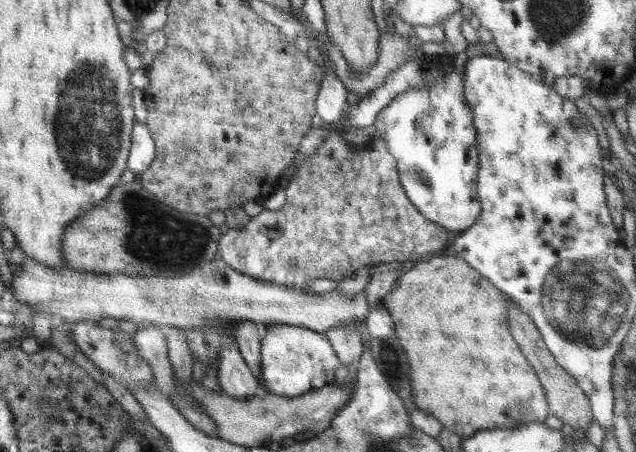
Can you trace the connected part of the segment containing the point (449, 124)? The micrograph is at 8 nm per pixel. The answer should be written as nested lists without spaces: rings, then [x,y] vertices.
[[[451,54],[439,57],[437,80],[429,88],[409,90],[399,93],[375,119],[377,137],[396,161],[399,181],[403,191],[411,203],[419,209],[419,213],[443,227],[452,236],[469,229],[477,221],[481,213],[481,202],[477,194],[477,175],[479,175],[479,144],[477,130],[473,122],[473,111],[463,96],[462,74],[454,71]]]

